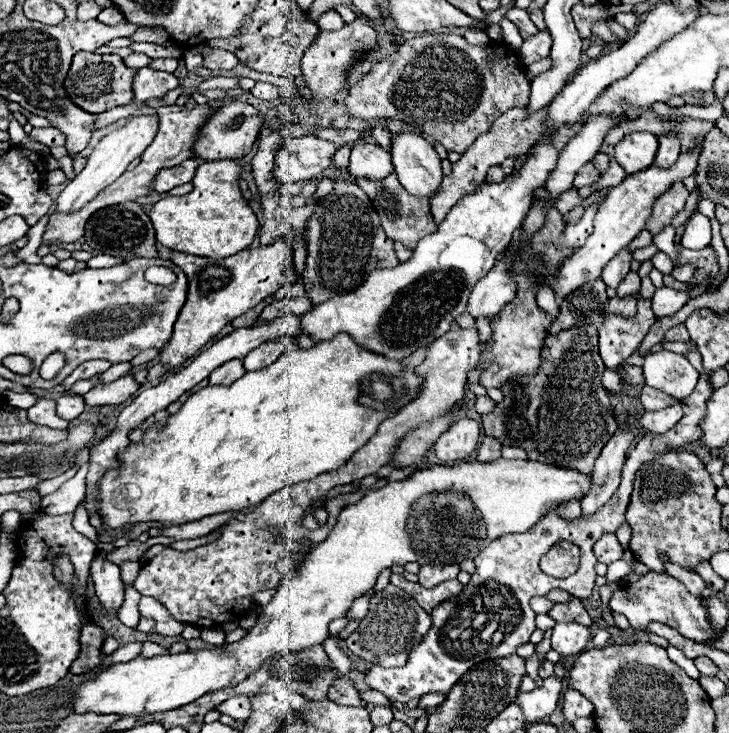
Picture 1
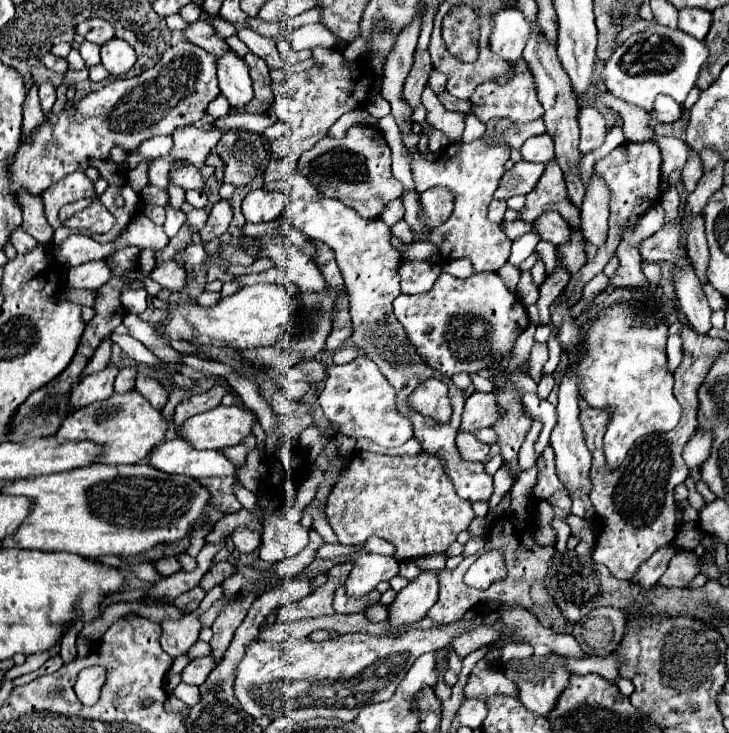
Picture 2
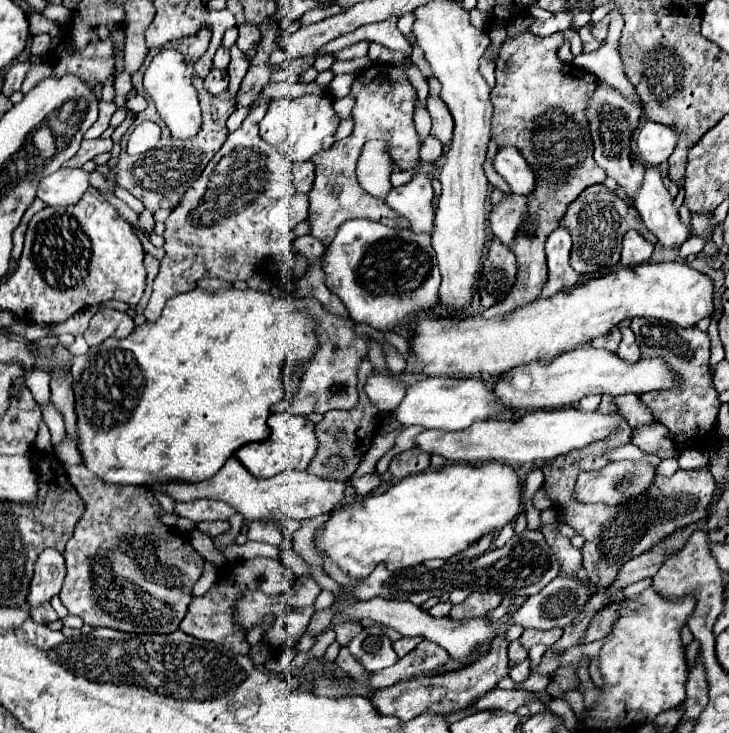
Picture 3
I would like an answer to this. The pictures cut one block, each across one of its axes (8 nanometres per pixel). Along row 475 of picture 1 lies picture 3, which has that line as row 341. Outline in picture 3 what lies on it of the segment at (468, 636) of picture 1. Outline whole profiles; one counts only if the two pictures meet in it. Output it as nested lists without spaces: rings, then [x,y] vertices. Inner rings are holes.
[[[622,326],[620,328],[622,332],[622,342],[616,350],[616,354],[628,362],[636,362],[640,358],[640,350],[638,350],[638,344],[636,344],[636,338],[634,338],[634,332],[628,328],[628,326]]]

